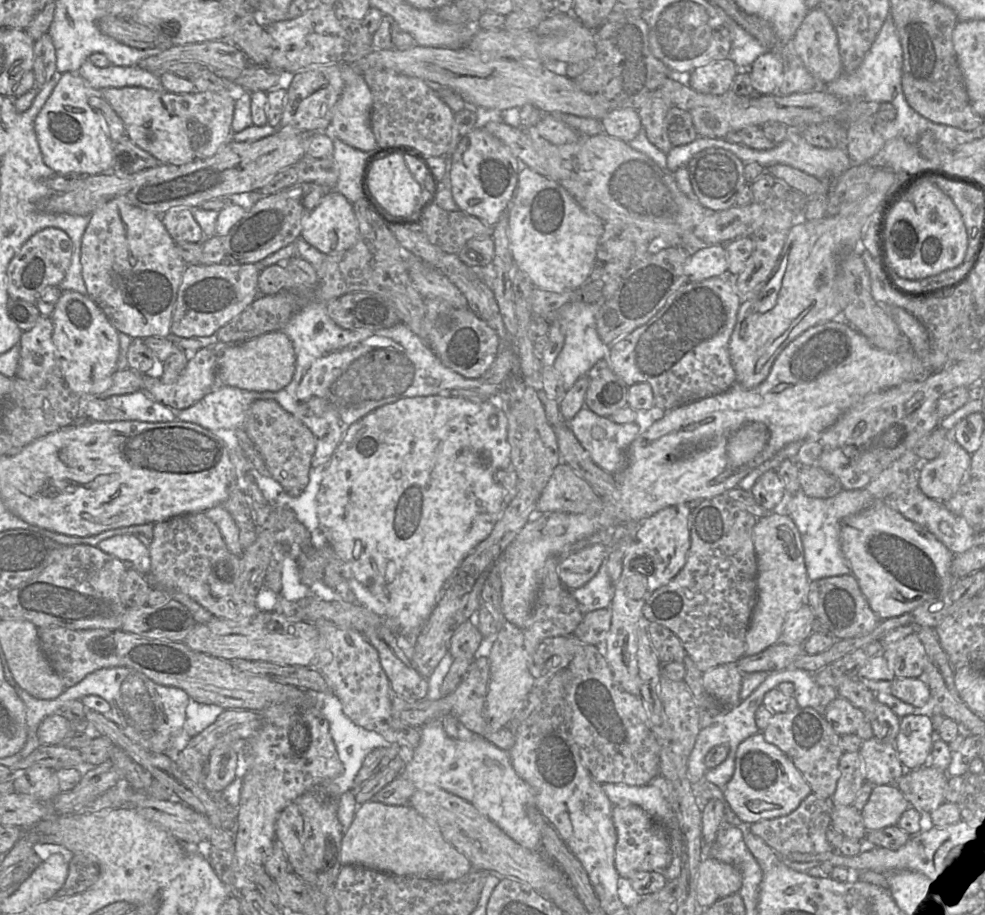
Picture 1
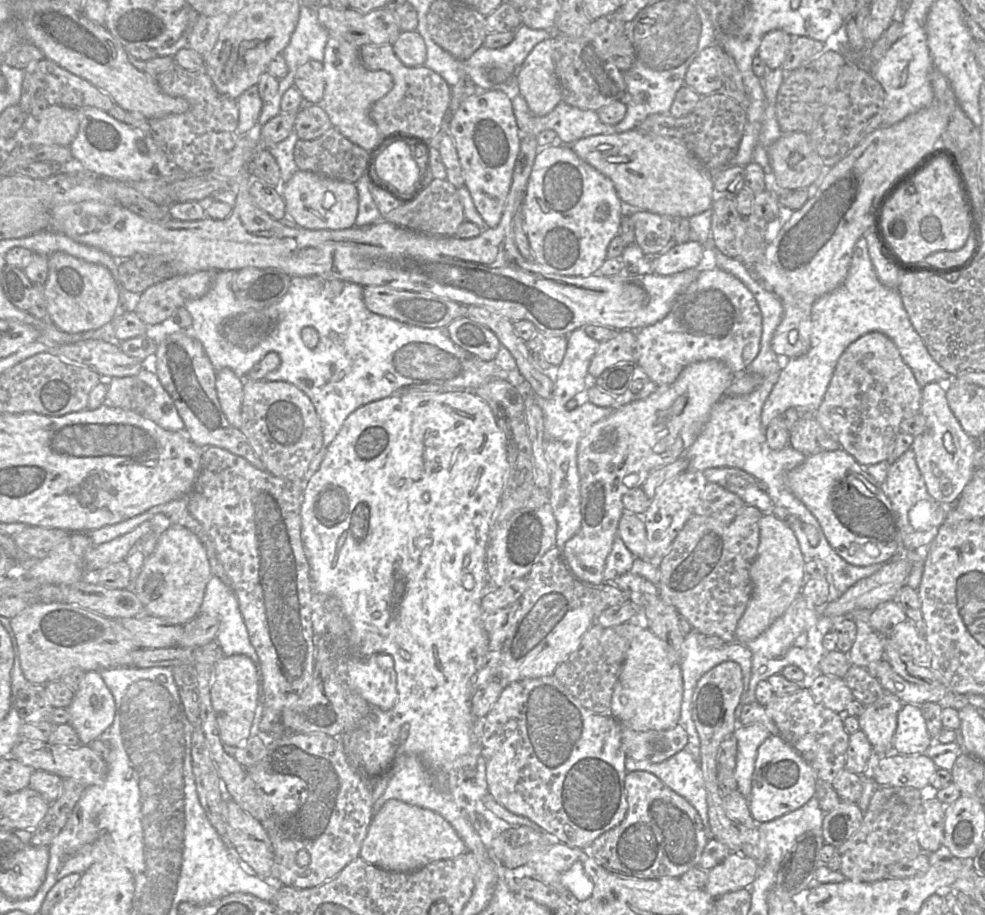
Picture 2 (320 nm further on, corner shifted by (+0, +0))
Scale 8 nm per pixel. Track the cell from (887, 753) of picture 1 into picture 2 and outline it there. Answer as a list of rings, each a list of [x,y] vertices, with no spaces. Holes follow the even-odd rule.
[[[887,691],[873,704],[865,706],[858,717],[859,728],[875,749],[893,752],[892,742],[897,727],[897,717],[903,703]]]

